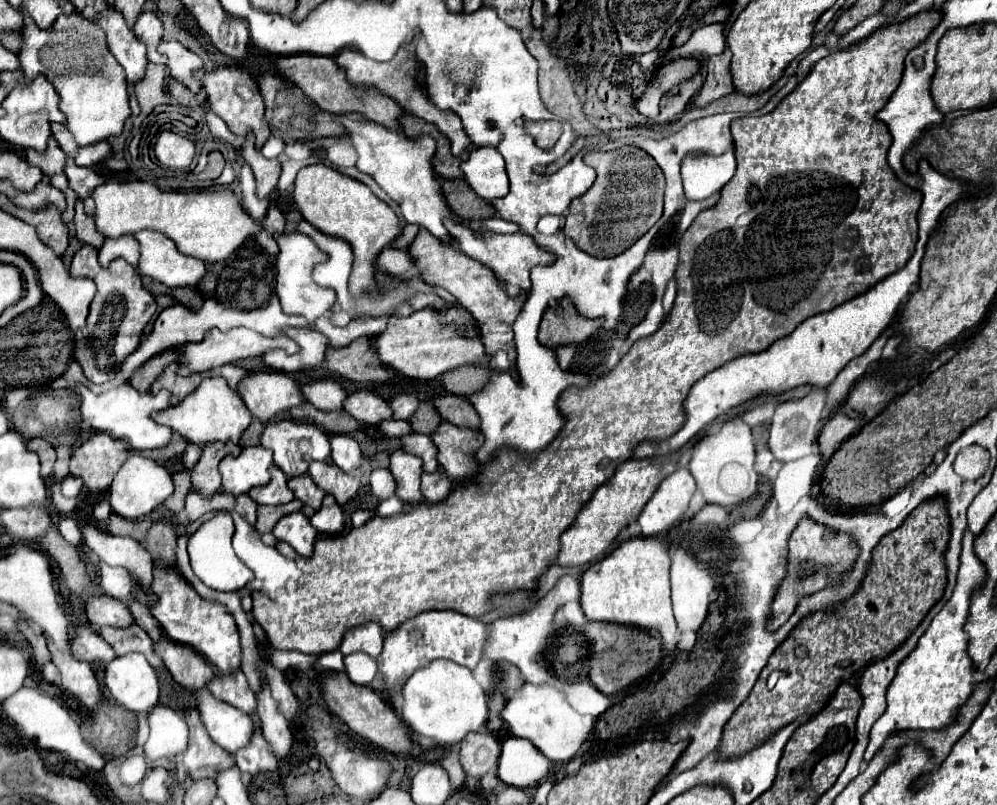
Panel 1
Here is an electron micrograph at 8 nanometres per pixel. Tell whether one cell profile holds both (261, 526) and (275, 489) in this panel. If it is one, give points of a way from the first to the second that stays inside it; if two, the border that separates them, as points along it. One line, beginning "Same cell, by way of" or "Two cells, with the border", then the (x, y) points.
Two cells, with the border (258, 506), (284, 505), (285, 503), (290, 503), (291, 501), (293, 501), (294, 498)

